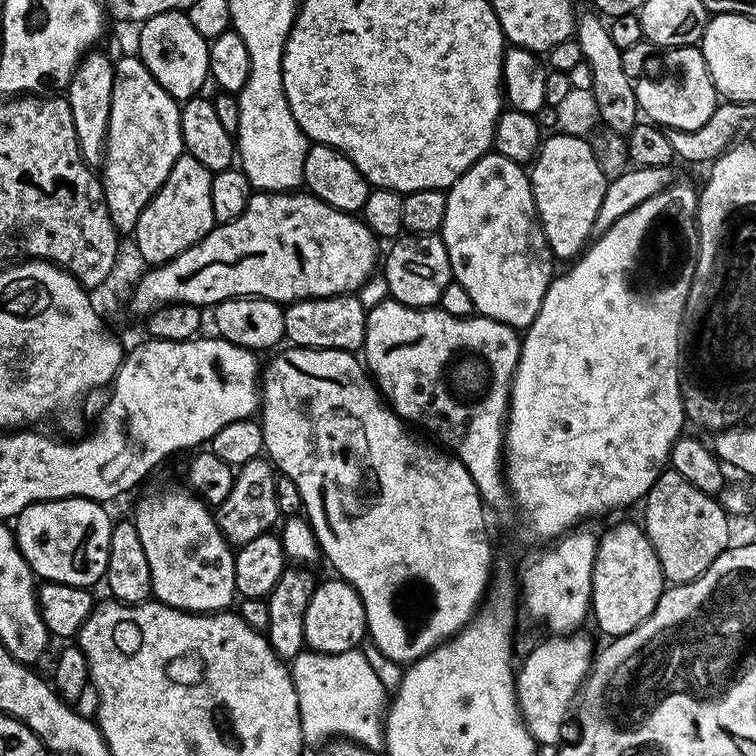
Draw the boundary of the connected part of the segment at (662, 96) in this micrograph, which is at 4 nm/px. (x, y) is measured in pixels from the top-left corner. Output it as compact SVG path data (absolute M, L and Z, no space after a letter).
M699 47L670 48L663 53L664 73L657 80L641 78L635 81L636 106L644 112L651 123L667 130L698 130L698 126L706 126L710 122L710 114L714 114L718 103L718 93L710 78L710 70L706 66L706 58Z

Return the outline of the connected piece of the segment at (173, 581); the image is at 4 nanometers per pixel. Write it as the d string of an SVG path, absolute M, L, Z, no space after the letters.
M187 487L160 488L144 496L136 504L134 523L138 538L142 538L142 550L146 550L146 562L150 562L152 596L157 601L183 612L223 612L233 607L238 593L234 582L233 545L220 532L213 509Z

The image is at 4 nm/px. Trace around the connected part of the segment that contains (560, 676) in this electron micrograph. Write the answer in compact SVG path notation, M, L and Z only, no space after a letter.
M584 630L567 638L548 639L552 640L542 641L525 658L524 665L519 665L516 674L516 697L520 703L520 713L530 734L540 746L561 743L560 735L564 732L564 723L570 720L574 701L579 697L584 681L588 679L594 659L592 640Z

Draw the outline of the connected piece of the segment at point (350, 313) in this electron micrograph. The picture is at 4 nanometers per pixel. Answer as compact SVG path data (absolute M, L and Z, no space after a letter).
M359 295L313 296L310 300L294 300L284 308L284 340L298 348L321 348L359 353L364 346L366 318Z

